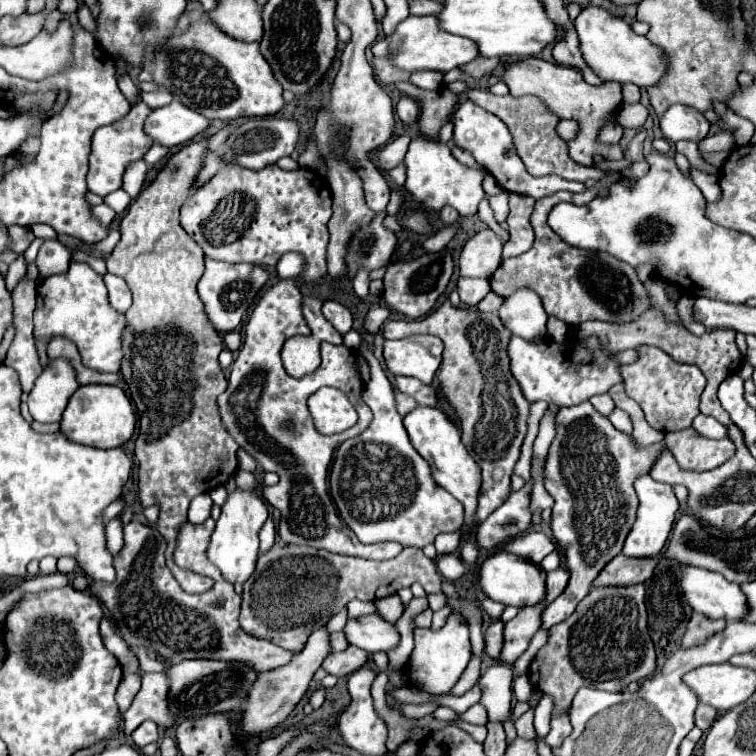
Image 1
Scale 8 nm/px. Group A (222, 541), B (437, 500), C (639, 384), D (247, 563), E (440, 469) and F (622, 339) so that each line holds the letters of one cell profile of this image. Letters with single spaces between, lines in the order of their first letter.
A D
B
C
E
F

